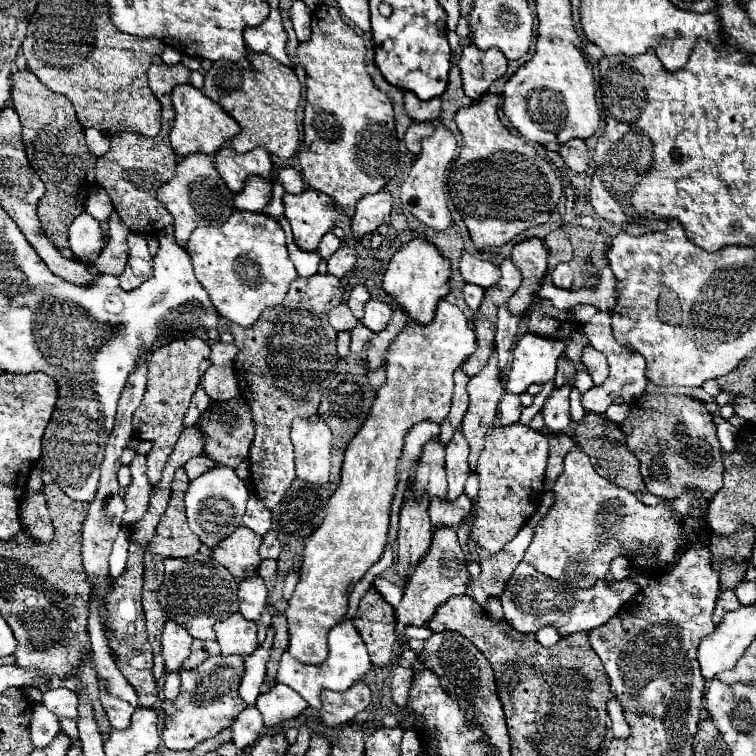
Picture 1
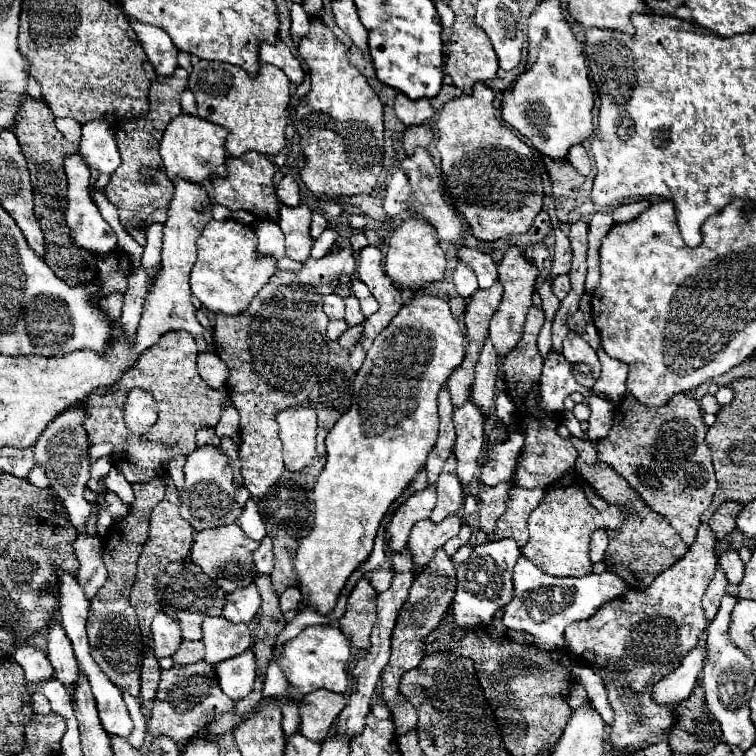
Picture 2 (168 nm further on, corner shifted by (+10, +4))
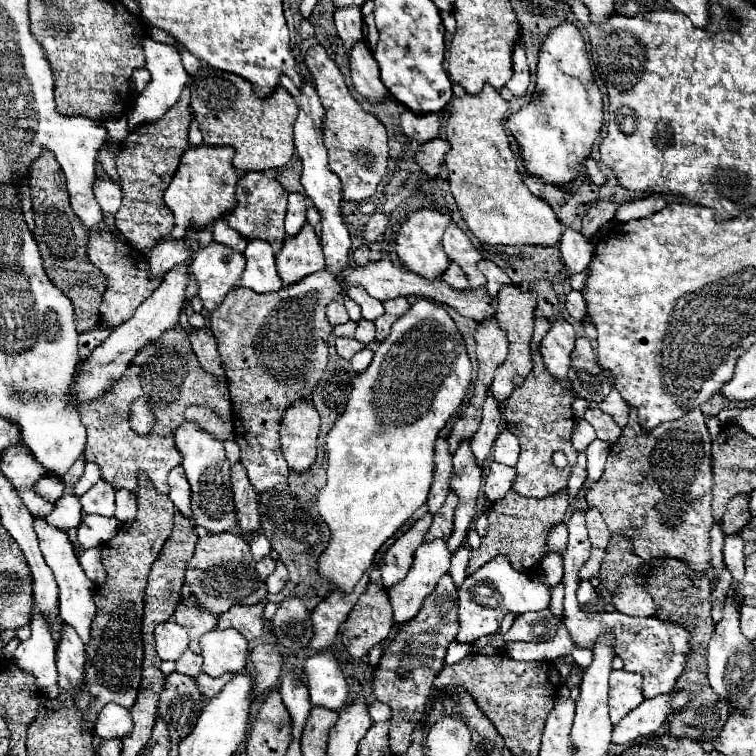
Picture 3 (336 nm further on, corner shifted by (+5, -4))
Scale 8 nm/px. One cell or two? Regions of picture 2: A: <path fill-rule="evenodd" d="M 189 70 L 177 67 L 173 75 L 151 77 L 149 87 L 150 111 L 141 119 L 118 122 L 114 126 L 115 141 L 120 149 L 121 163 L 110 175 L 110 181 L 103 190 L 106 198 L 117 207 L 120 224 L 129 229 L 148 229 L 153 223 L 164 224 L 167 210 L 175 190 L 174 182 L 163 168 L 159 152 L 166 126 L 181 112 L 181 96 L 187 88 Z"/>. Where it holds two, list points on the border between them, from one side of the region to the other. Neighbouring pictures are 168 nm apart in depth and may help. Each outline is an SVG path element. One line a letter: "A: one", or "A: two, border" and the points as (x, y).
A: one

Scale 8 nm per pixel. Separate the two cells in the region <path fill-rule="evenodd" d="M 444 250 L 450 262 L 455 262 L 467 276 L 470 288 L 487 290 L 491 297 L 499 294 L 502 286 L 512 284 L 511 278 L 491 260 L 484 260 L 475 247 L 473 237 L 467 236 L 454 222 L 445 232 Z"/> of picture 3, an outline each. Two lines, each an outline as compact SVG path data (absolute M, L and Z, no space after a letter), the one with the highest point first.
M454 222L445 232L443 238L444 250L450 262L455 262L467 276L470 288L485 288L485 275L478 269L478 264L484 260L482 253L475 247L473 237L467 236Z
M482 260L478 264L478 269L485 275L487 283L484 289L487 290L491 297L496 297L502 286L512 284L511 278L508 277L507 273L497 267L491 260Z

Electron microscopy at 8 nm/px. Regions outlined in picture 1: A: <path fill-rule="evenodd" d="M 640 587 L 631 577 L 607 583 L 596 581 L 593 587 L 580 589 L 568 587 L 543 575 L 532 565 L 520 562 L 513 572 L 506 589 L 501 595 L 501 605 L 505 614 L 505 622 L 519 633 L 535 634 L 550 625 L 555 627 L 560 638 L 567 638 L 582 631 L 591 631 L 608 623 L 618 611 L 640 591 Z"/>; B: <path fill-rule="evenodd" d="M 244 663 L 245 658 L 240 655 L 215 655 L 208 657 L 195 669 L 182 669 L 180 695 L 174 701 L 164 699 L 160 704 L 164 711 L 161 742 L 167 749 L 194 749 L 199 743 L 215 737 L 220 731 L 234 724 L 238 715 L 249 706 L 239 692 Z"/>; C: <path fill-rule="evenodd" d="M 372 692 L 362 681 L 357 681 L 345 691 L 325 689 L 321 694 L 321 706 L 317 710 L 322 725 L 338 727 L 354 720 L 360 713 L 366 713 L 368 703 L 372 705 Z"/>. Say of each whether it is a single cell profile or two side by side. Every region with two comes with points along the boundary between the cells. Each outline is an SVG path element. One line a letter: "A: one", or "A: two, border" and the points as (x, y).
A: one
B: one
C: one

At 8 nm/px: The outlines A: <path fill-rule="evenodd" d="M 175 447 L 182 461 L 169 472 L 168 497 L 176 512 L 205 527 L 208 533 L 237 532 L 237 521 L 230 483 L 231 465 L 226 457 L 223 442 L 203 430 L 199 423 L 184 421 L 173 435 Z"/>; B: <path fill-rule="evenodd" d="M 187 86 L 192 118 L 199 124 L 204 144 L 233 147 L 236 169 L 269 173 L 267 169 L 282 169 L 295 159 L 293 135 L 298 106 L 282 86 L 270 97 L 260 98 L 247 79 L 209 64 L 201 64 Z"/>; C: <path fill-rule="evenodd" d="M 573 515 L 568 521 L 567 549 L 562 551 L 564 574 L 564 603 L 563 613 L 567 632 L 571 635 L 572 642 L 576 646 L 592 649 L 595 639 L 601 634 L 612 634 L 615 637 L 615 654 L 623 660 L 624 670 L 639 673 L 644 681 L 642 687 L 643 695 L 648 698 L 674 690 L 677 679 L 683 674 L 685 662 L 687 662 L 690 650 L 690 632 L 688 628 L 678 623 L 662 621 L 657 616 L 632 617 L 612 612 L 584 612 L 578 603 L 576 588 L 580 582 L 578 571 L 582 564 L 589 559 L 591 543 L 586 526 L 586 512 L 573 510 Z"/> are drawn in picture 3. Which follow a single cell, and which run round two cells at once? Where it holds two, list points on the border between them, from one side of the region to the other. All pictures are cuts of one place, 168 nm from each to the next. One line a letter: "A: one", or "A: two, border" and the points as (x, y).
A: two, border (180, 464), (191, 492), (190, 507), (192, 519)
B: one
C: one

